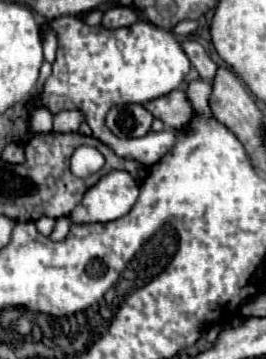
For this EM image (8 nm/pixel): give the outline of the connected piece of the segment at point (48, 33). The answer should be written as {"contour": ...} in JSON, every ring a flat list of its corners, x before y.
{"contour":[[45,24,45,28,43,28,43,52,45,52,45,60,47,62,53,62,55,60,57,36,55,36,55,30,49,24]]}

